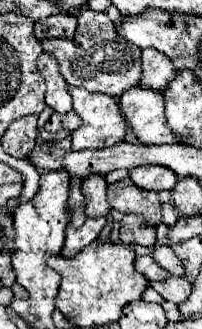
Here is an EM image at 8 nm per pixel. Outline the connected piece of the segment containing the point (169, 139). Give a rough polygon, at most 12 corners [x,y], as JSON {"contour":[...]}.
{"contour":[[128,89],[120,109],[144,145],[174,143],[164,97]]}

